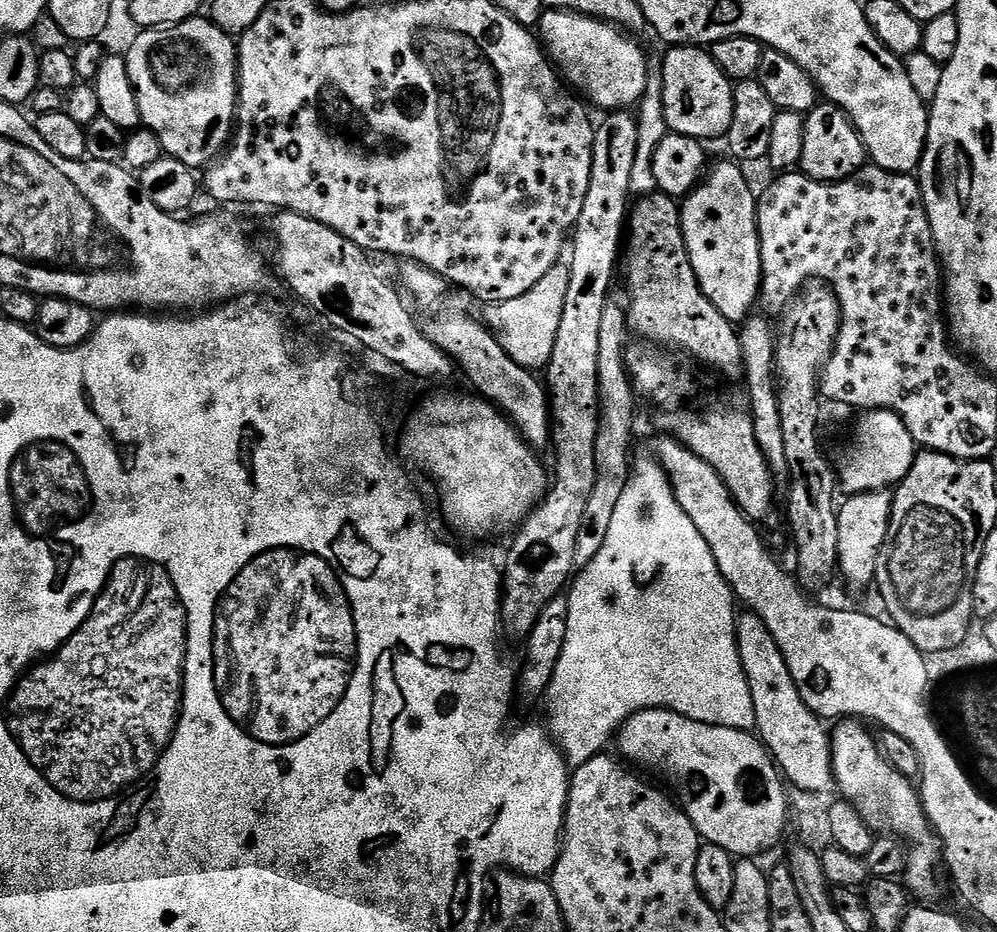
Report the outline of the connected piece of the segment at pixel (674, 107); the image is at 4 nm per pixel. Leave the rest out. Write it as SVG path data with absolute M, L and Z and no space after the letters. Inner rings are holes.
M672 46L667 51L662 56L662 102L669 129L701 142L727 137L734 118L733 81L703 47Z

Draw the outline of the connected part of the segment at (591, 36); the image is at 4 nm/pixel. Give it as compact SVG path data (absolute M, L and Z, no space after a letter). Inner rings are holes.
M548 10L540 18L538 36L563 79L589 105L597 104L603 110L628 110L643 100L648 82L648 56L625 29L595 16L583 16L581 12Z

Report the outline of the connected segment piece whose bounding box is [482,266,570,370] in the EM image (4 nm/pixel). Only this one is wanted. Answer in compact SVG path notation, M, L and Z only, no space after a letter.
M564 266L551 268L538 282L538 286L530 286L526 294L518 298L506 298L506 302L484 304L483 321L495 334L502 350L518 366L529 370L547 369L550 358L554 354L554 342L558 339L558 322L562 322L562 306L566 306L566 292L570 286L569 269Z

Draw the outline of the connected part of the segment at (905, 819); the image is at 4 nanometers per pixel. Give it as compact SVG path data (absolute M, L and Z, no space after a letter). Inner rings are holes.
M849 718L831 729L835 787L844 791L843 799L855 806L873 833L895 834L907 841L910 851L907 853L906 887L913 897L932 896L936 892L936 867L942 864L940 837L928 822L917 785L885 758L877 737L872 737L864 728L867 727L861 721Z

